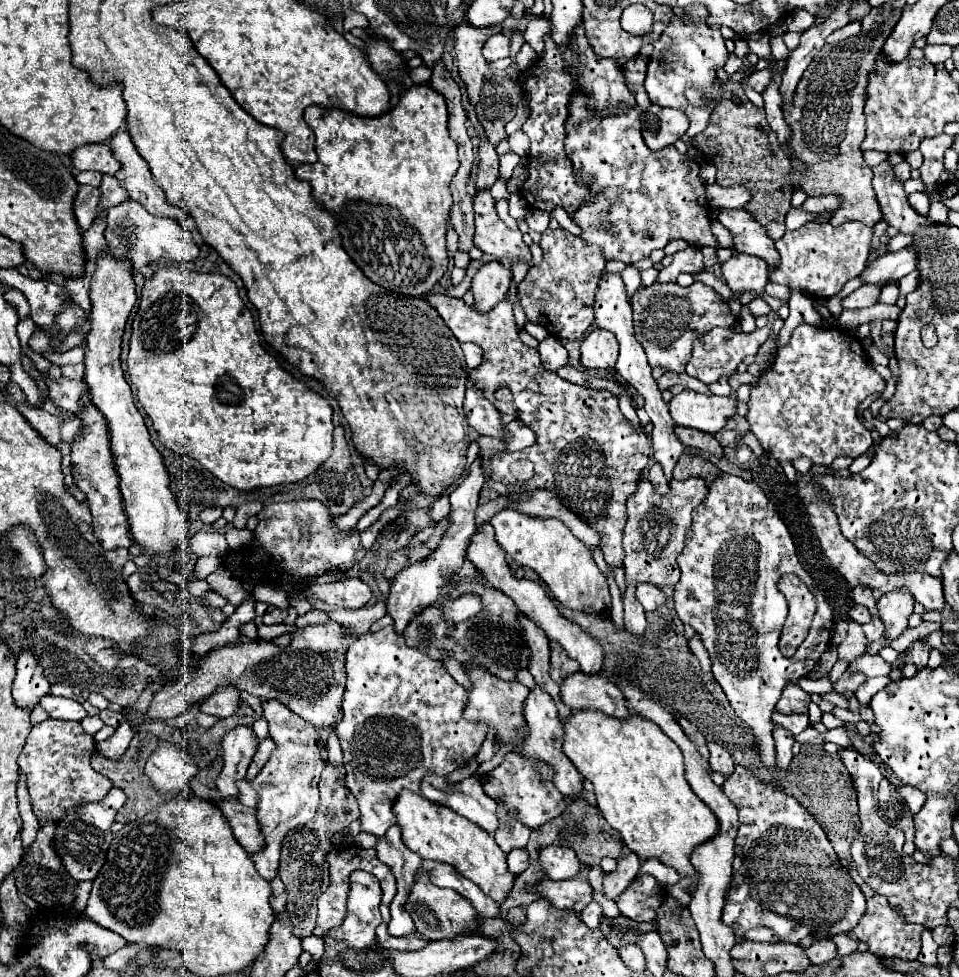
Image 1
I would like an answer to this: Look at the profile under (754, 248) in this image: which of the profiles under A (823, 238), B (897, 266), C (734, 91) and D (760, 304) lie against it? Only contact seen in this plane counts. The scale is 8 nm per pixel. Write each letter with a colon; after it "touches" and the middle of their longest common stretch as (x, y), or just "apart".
A: touches (779, 256)
B: apart
C: touches (760, 224)
D: apart

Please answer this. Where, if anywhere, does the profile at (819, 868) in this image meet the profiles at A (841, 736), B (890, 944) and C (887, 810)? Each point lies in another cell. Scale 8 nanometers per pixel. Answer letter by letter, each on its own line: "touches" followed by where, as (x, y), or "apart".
A: apart
B: touches (862, 915)
C: apart

